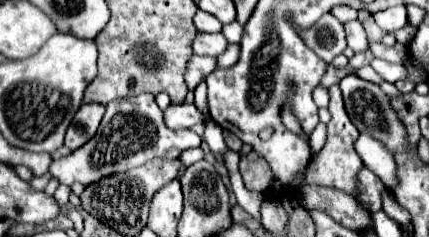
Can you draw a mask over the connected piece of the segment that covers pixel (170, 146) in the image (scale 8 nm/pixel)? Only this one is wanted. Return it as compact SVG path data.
M149 93L129 97L129 99L115 99L107 105L107 113L99 125L95 137L85 143L83 147L71 151L65 157L59 157L51 163L49 173L59 179L63 185L73 185L79 181L83 187L119 171L129 171L139 167L151 159L177 159L181 151L189 147L199 147L199 135L191 129L173 131L163 123L163 111L157 107L155 97Z

